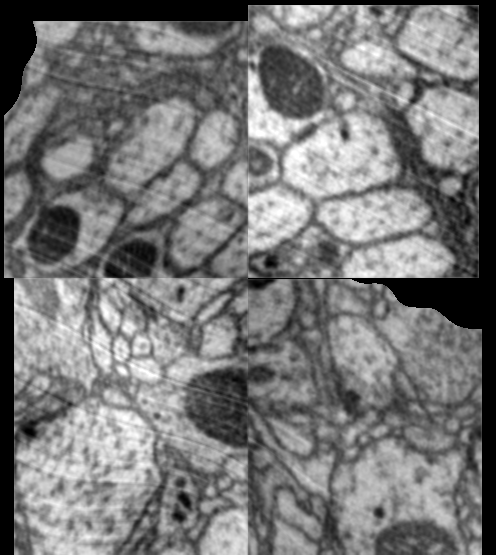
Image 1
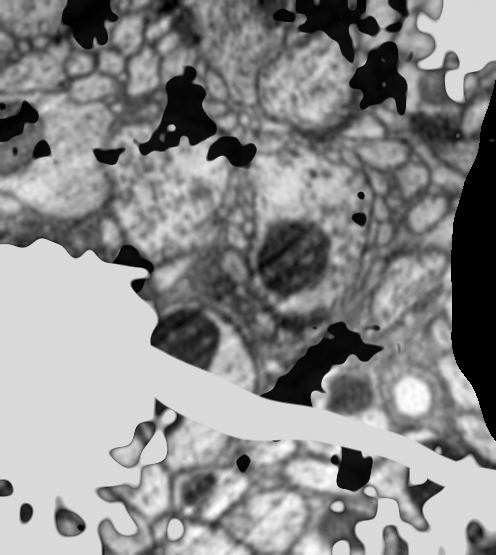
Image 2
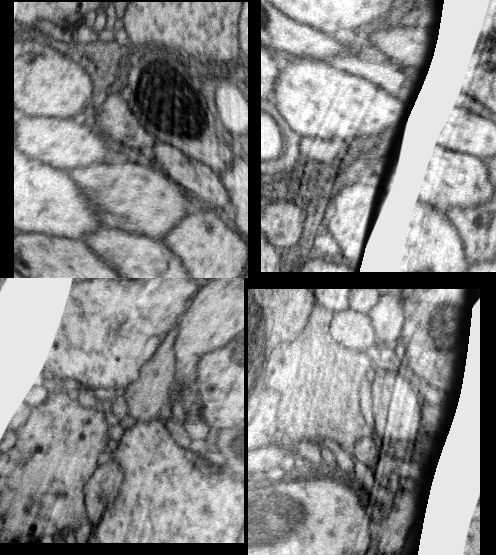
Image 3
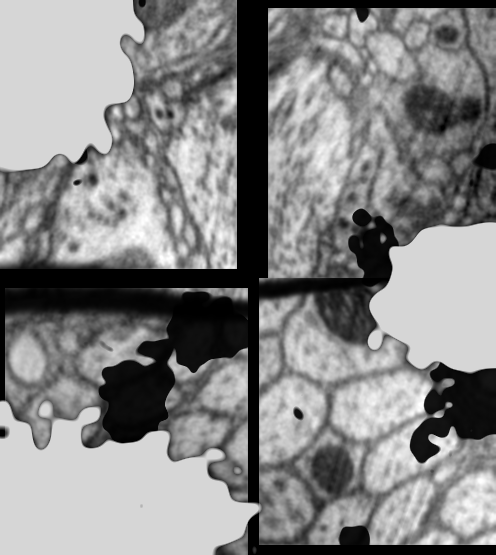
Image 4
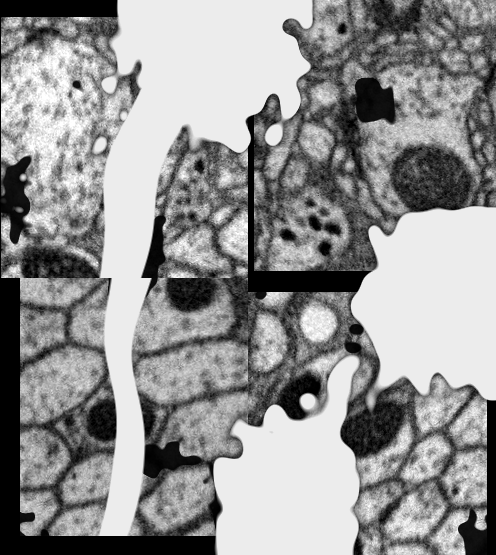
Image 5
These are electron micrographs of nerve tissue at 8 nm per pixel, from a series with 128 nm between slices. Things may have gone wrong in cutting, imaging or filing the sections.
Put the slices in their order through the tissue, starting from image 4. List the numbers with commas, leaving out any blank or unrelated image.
4, 5, 1, 2, 3

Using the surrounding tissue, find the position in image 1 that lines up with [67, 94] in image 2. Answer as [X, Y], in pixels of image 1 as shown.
[157, 371]

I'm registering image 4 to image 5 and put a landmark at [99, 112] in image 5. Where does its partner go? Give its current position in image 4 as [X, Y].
[308, 159]

